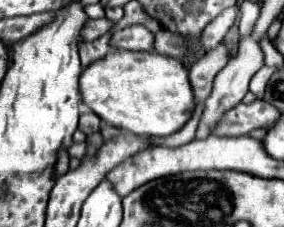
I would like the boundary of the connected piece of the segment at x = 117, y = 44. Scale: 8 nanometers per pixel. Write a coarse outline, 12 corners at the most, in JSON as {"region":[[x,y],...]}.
{"region":[[128,26],[110,40],[114,48],[152,52],[154,34]]}

